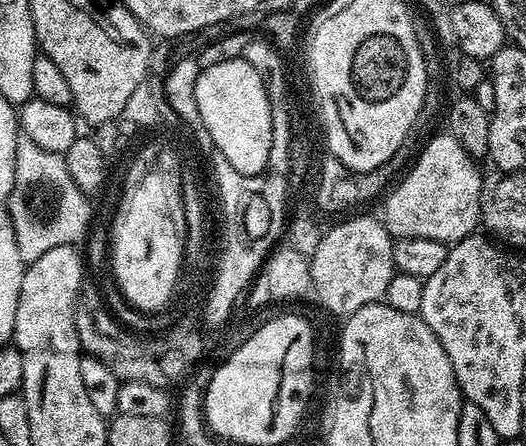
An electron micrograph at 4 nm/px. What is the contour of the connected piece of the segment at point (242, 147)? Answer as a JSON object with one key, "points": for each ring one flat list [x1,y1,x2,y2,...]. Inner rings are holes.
{"points":[[197,85,198,112,206,130,227,162,242,175,256,175,268,168,272,146,274,114,268,98,268,87,248,89,248,85]]}

